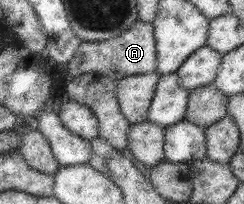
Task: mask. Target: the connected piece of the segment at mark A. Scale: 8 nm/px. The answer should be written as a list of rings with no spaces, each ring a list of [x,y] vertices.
[[[137,20],[128,31],[120,36],[114,36],[99,42],[81,41],[74,55],[67,61],[70,77],[88,72],[97,72],[117,81],[129,75],[152,73],[156,69],[155,39],[151,22]]]

